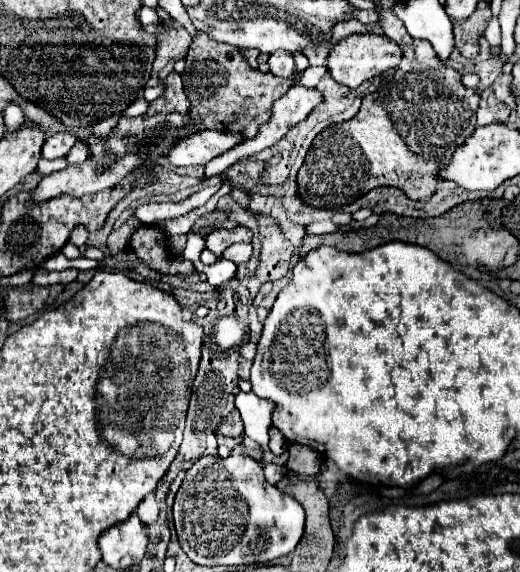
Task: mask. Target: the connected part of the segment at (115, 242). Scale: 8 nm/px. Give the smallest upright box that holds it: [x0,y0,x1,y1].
[108,217,140,255]

